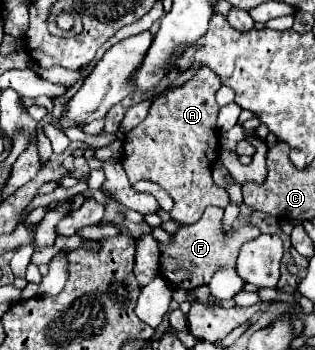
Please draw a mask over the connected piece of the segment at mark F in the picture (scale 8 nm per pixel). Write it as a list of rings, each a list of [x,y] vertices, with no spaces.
[[[207,207],[203,217],[195,225],[181,227],[175,233],[175,241],[171,247],[159,245],[159,272],[175,289],[193,291],[201,285],[207,285],[211,281],[211,277],[215,275],[215,269],[236,266],[237,257],[239,257],[237,253],[239,253],[243,241],[251,241],[251,239],[259,237],[259,229],[253,225],[243,225],[243,227],[235,229],[229,237],[223,237],[219,231],[221,219],[223,219],[223,209]]]

